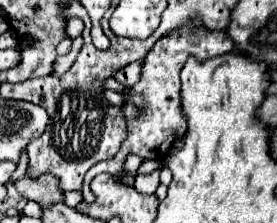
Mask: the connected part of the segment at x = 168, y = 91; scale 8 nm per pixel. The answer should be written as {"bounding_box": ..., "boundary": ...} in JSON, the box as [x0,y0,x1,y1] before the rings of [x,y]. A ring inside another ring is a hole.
{"bounding_box":[84,29,234,203],"boundary":[[[180,29],[180,33],[172,33],[168,37],[162,37],[152,53],[148,53],[148,57],[144,59],[144,73],[140,77],[140,81],[124,91],[126,97],[126,105],[122,107],[124,117],[128,121],[128,139],[124,141],[124,145],[120,147],[120,153],[116,153],[116,157],[112,161],[102,161],[96,163],[84,179],[84,201],[92,203],[94,201],[94,193],[90,191],[90,181],[98,175],[98,173],[110,173],[114,179],[118,179],[124,173],[124,161],[130,153],[140,155],[144,159],[156,159],[158,151],[170,151],[174,141],[184,133],[186,133],[186,119],[182,115],[182,103],[180,103],[180,69],[184,67],[186,59],[190,55],[194,55],[198,61],[206,61],[210,57],[218,57],[218,55],[226,55],[232,53],[234,45],[232,41],[228,41],[228,37],[224,37],[224,31],[216,31],[216,33],[200,33],[200,29]]]}

